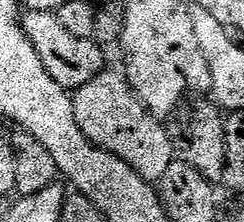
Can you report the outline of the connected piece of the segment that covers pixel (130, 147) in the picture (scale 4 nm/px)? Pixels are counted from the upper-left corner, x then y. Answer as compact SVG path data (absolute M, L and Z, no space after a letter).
M102 70L98 74L90 75L72 95L74 106L74 118L82 134L96 146L102 147L103 150L115 154L125 164L132 166L136 172L143 177L146 182L158 184L161 176L165 174L165 168L173 161L173 151L171 148L171 136L166 125L162 126L160 119L147 109L135 90L127 83L122 74L112 70Z

